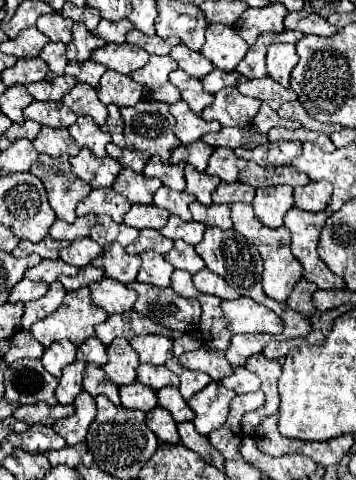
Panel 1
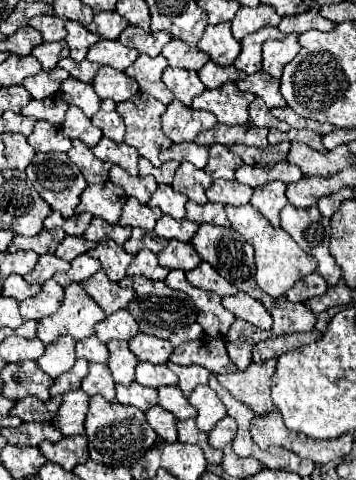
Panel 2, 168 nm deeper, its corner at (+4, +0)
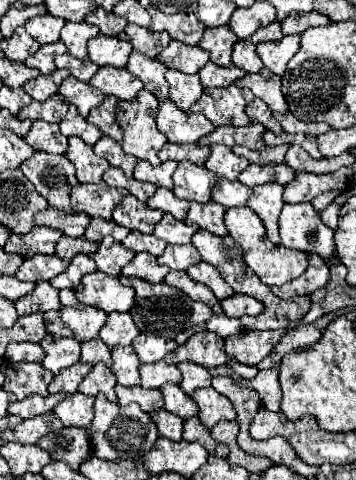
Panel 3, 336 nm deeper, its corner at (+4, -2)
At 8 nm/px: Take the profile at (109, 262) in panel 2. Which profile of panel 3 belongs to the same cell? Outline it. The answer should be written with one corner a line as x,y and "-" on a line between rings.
106,236
100,242
100,246
98,246
98,252
94,252
90,258
96,262
96,266
98,266
100,272
118,278
122,274
122,268
134,258
134,252
130,252
128,248
124,248
114,238

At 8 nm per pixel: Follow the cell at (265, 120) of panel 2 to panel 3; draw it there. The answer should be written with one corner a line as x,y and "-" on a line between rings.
254,98
254,102
246,106
246,114
248,114
248,118
250,118
252,122
258,122
258,124
262,124
264,128
274,130
274,132
278,132
278,134
282,132
282,126
274,120
274,116
272,116
270,108
268,108
262,100

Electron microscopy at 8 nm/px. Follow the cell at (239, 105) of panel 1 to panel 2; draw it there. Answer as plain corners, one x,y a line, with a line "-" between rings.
228,82
214,90
204,90
194,98
192,108
212,112
222,124
242,126
242,122
248,122
248,104
252,100
254,94
240,92
234,82

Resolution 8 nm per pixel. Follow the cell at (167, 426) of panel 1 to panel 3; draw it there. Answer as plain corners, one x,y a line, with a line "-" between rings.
156,410
156,412
150,412
150,418
156,422
158,426
158,432
160,436
164,438
170,438
174,442
182,440
182,424
184,420
168,410

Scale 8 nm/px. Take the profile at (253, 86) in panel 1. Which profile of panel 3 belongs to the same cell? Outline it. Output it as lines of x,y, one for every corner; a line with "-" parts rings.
262,68
256,74
246,74
236,84
240,88
252,90
256,98
264,100
272,108
272,112
288,112
288,104
280,92
280,78
268,68

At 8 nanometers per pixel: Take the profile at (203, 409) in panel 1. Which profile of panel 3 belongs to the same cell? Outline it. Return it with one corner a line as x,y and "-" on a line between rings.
212,386
194,390
192,398
200,408
198,418
202,420
202,424
206,428
216,426
220,420
234,420
236,418
236,410
234,410
232,402
226,396
218,394

